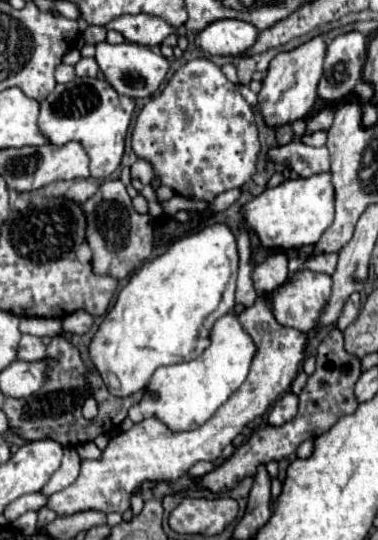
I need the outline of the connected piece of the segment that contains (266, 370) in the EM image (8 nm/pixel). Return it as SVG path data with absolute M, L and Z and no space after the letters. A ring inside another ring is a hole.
M259 296L243 314L239 314L239 322L243 328L247 328L257 346L251 372L241 388L203 426L187 432L175 432L157 418L145 418L143 422L133 424L131 430L111 438L101 460L83 460L79 478L69 488L51 494L47 506L57 514L75 514L81 510L123 514L129 508L135 486L139 486L143 480L173 482L179 476L185 476L195 462L217 460L223 448L233 442L247 422L265 414L265 410L289 390L291 380L299 370L299 362L305 358L305 334L295 328L283 328L273 318L263 296Z

